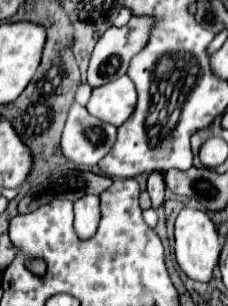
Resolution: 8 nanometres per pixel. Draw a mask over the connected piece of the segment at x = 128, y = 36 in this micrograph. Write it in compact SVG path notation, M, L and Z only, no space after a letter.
M132 17L128 25L116 29L110 27L96 43L90 65L88 85L100 87L126 73L130 59L148 41L152 29L150 17Z

